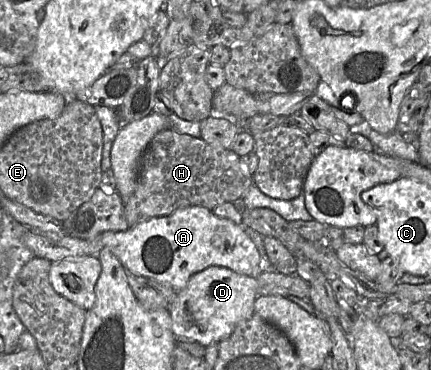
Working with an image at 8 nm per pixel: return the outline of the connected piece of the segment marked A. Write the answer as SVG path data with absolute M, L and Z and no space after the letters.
M202 206L181 208L168 216L151 218L127 231L105 231L90 240L66 236L54 241L27 231L23 242L36 257L51 263L69 257L97 256L100 250L108 248L126 270L168 285L176 291L185 288L192 275L210 266L225 267L255 278L262 273L261 255L243 225L227 218L218 218Z

